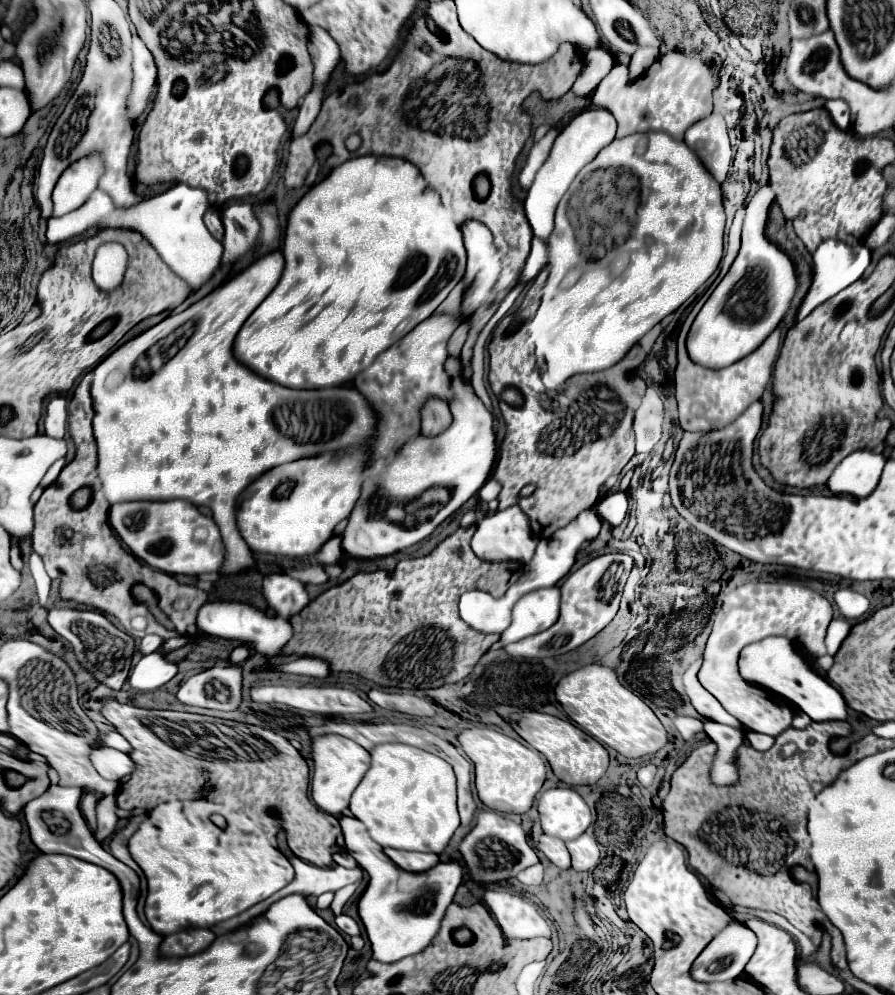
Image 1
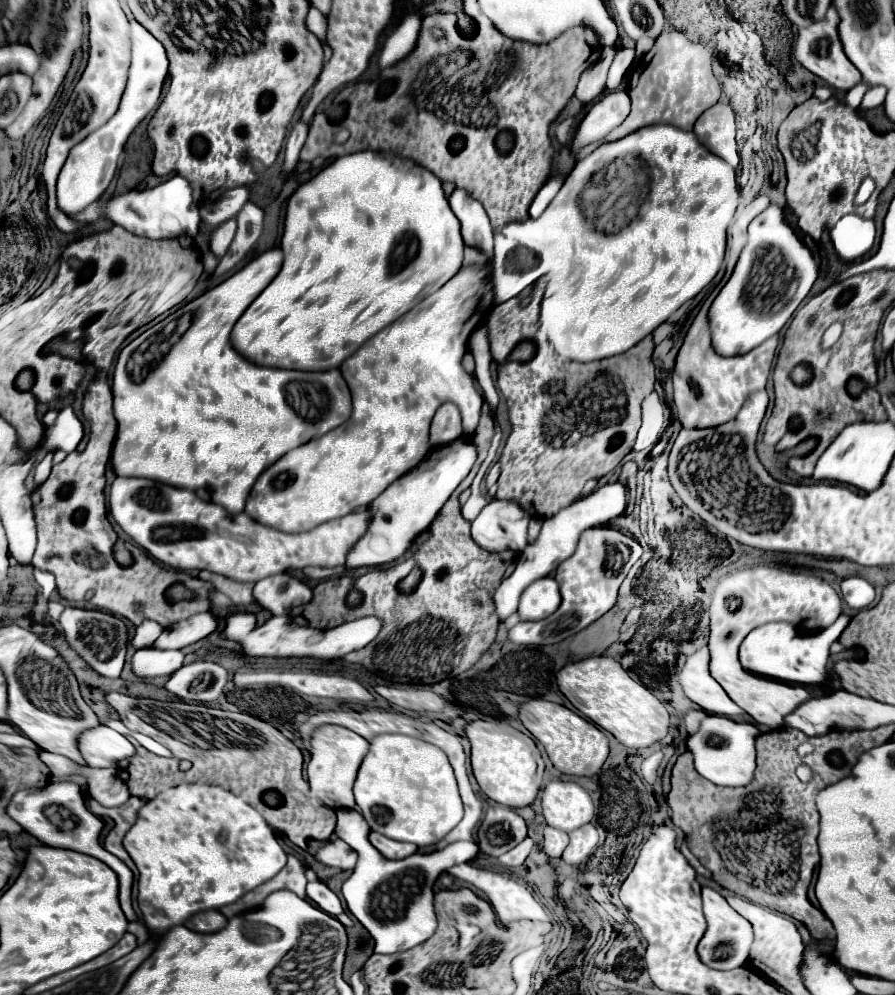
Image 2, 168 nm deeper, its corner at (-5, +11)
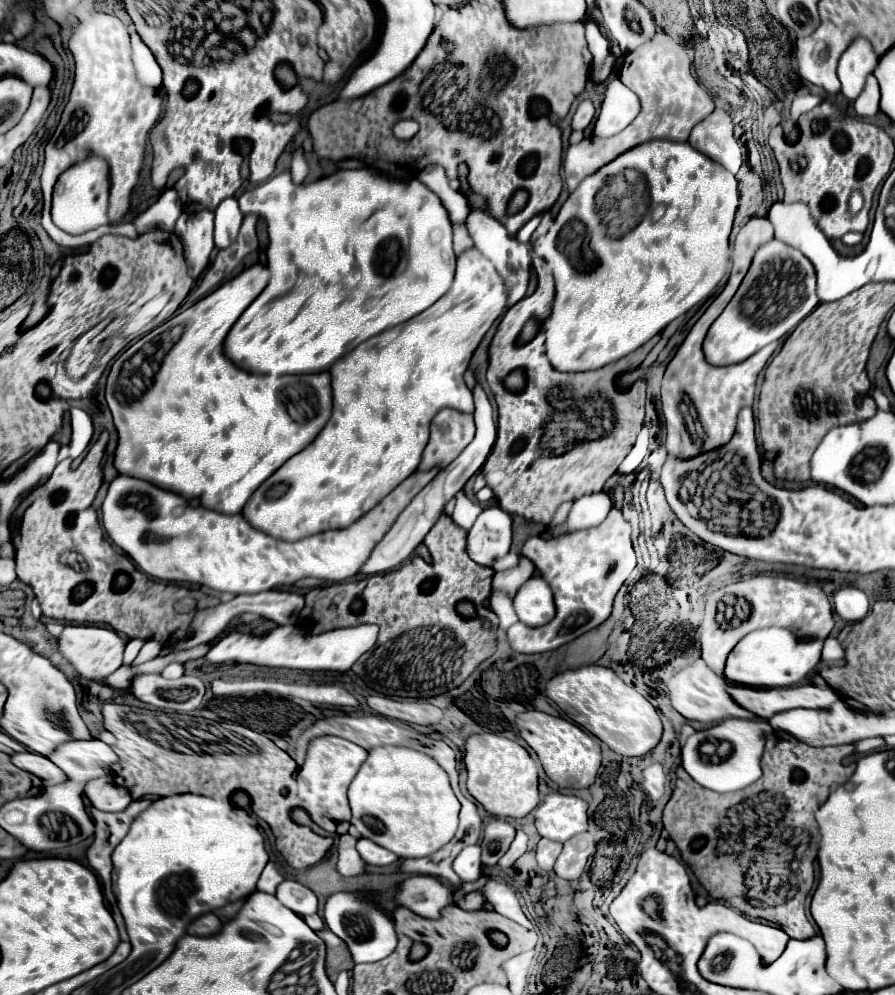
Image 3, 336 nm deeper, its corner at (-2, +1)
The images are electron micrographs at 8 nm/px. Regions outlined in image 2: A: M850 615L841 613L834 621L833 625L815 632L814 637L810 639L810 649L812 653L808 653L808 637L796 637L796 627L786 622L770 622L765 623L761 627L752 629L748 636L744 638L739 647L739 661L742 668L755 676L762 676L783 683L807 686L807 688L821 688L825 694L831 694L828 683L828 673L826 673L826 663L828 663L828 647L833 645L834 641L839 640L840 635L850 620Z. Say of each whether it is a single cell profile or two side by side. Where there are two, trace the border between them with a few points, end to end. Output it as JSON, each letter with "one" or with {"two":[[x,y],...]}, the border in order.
{"A":"one"}

